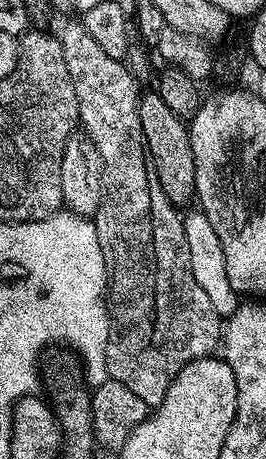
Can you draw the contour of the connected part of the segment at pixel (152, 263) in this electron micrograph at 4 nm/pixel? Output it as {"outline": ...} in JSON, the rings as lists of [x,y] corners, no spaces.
{"outline":[[[75,21],[75,23],[65,24],[63,31],[61,30],[59,35],[59,40],[65,53],[65,66],[69,68],[69,77],[73,77],[73,89],[77,89],[79,123],[87,138],[93,141],[97,153],[101,157],[101,169],[103,170],[103,176],[101,177],[101,185],[103,186],[101,205],[94,213],[93,222],[95,232],[99,238],[99,244],[103,250],[103,260],[107,266],[108,273],[105,298],[109,304],[111,332],[107,334],[107,348],[105,349],[107,373],[110,378],[121,381],[121,385],[125,385],[128,389],[133,389],[133,393],[137,393],[137,397],[141,397],[141,401],[145,401],[148,408],[154,409],[163,400],[169,385],[175,380],[177,373],[181,373],[181,369],[185,365],[216,354],[217,348],[221,343],[221,317],[213,309],[213,301],[209,301],[209,293],[205,293],[205,289],[201,289],[201,285],[197,285],[197,277],[193,277],[193,265],[189,257],[189,241],[183,228],[180,212],[175,212],[178,211],[176,204],[171,203],[169,197],[165,197],[165,193],[159,184],[157,173],[154,167],[151,166],[151,157],[147,153],[145,137],[141,129],[141,117],[139,116],[141,88],[135,84],[137,82],[136,76],[124,60],[109,57],[109,53],[105,53],[105,49],[101,49],[101,45],[97,45],[97,41],[93,41],[93,37],[85,30],[82,22]]]}

